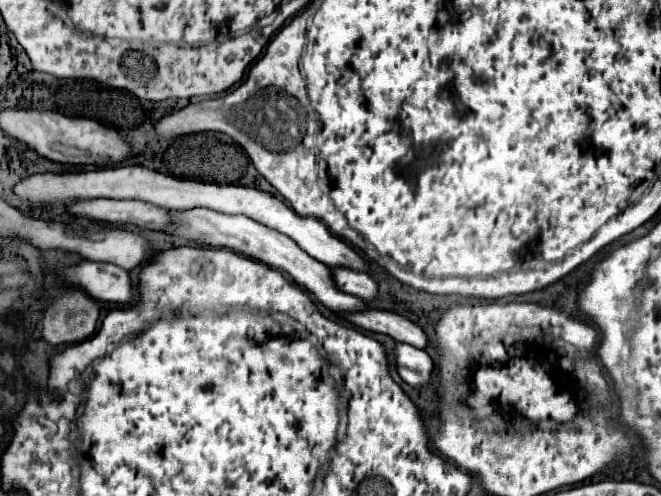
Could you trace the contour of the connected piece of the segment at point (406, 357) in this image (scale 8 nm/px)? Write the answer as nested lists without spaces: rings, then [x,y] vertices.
[[[397,343],[397,371],[401,379],[411,387],[423,387],[431,381],[433,361],[425,351],[405,343]]]

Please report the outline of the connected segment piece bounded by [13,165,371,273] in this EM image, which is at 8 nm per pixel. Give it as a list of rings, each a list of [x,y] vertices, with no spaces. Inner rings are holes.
[[[131,165],[131,167],[113,167],[99,171],[83,171],[83,173],[37,173],[21,179],[13,193],[29,203],[57,203],[57,201],[73,201],[73,199],[141,199],[145,203],[153,203],[165,209],[193,209],[207,207],[227,215],[245,215],[269,229],[275,229],[289,239],[293,239],[307,255],[325,263],[327,267],[353,267],[355,271],[371,273],[371,265],[345,241],[337,239],[319,219],[301,217],[291,207],[287,207],[281,199],[241,185],[219,185],[219,183],[201,183],[189,179],[175,179],[171,175],[157,173],[153,169]]]

